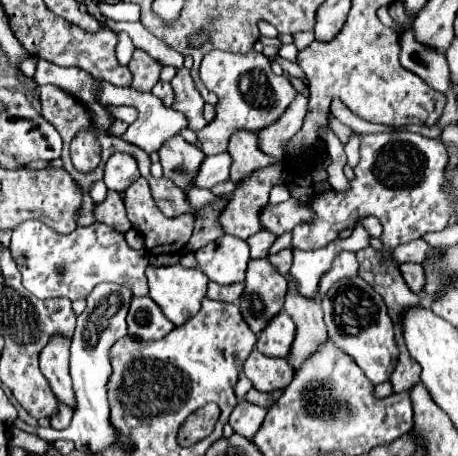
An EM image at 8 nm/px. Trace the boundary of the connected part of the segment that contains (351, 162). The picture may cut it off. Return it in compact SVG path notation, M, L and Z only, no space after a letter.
M353 134L347 144L344 145L344 152L347 156L347 164L351 168L354 168L358 164L360 159L359 147L361 141L358 137L358 135Z

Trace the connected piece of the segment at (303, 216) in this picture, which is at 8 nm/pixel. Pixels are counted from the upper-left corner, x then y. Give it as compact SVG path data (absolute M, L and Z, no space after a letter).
M288 199L284 203L268 203L262 211L260 211L260 223L262 229L274 233L276 237L292 231L296 225L306 223L308 217L312 217L312 209L302 207L296 199Z

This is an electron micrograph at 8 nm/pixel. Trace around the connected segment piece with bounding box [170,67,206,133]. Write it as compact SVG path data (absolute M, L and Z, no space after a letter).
M180 69L176 73L176 77L170 81L174 93L176 93L176 99L174 99L174 109L184 113L186 121L188 121L188 129L192 129L194 133L198 133L206 121L202 117L202 107L204 107L204 99L202 95L198 93L188 69Z

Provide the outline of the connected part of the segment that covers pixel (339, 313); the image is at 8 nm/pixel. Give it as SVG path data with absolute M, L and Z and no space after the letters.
M348 277L336 281L332 289L328 289L322 299L322 311L328 339L356 361L372 385L388 381L398 361L398 345L394 339L394 323L382 297L364 279Z

